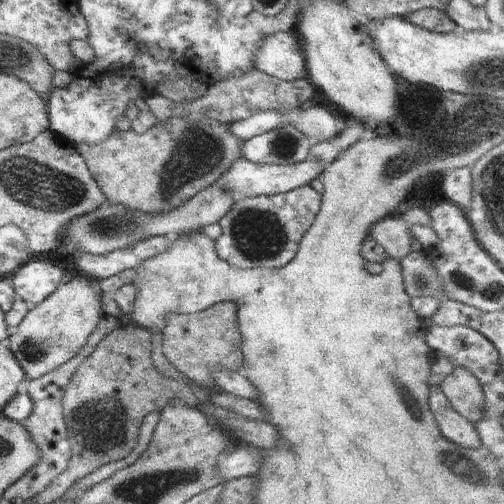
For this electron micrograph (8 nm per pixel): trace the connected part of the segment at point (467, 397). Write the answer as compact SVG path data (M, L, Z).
M455 368L436 387L446 395L454 410L472 424L484 417L484 393L479 380L469 370Z

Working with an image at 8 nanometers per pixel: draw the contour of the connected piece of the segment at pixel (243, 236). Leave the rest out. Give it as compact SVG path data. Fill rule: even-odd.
M312 185L287 193L240 198L218 222L221 233L215 240L216 252L222 260L241 269L283 267L296 256L299 242L312 226L320 207L321 194Z

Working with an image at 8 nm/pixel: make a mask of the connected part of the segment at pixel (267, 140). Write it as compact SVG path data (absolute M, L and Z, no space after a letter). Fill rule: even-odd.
M293 124L282 125L241 144L241 158L267 165L301 163L310 154L312 142Z

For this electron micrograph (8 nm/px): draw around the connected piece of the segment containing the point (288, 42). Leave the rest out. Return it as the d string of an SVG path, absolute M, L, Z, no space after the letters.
M293 32L274 33L265 38L257 52L255 68L283 81L308 79L304 50Z

